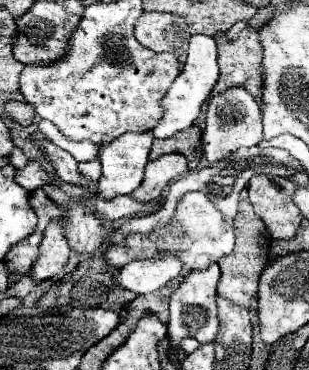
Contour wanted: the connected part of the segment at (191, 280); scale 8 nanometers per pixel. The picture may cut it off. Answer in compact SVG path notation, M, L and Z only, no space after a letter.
M212 263L204 271L190 271L184 281L178 285L174 295L170 297L170 323L168 333L172 343L180 343L184 337L192 335L200 345L214 341L218 331L218 317L216 317L216 285L220 281L220 267Z

